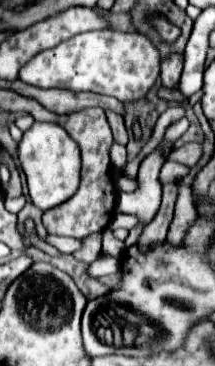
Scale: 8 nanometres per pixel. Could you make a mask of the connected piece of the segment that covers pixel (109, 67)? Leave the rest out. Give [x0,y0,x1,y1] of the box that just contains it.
[19,30,159,102]

